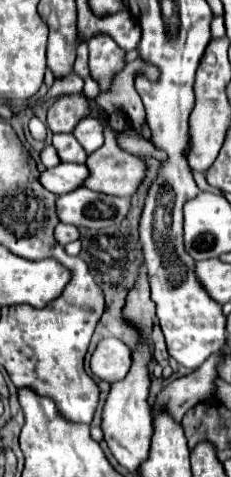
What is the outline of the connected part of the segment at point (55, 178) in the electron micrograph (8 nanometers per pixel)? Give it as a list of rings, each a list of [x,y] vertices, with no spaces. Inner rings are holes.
[[[59,163],[53,169],[45,169],[39,175],[41,185],[55,193],[69,193],[69,189],[77,189],[81,181],[85,179],[85,165],[69,165],[69,163]]]

